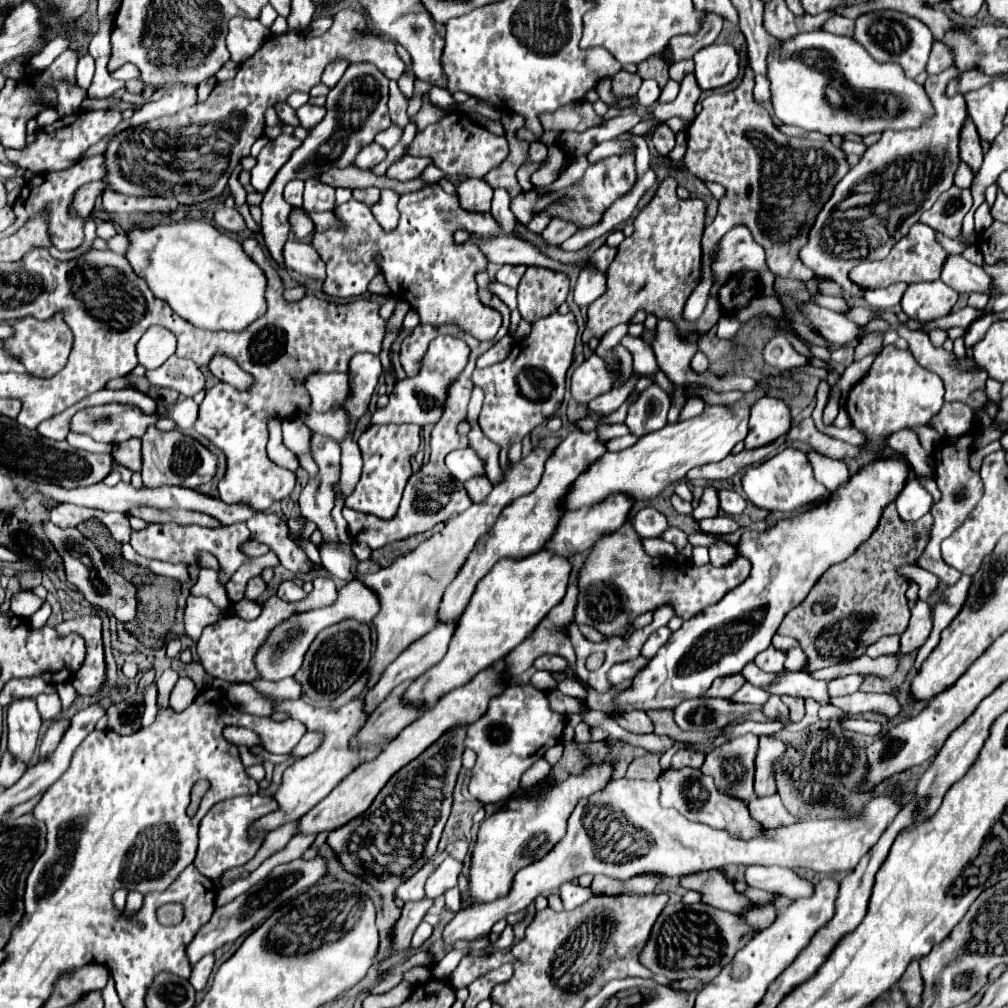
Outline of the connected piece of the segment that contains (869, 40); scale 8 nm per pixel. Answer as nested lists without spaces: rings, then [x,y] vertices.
[[[871,11],[871,13],[859,15],[855,19],[855,29],[851,37],[859,41],[875,61],[899,63],[905,71],[905,77],[911,77],[911,79],[915,79],[919,73],[925,71],[931,45],[933,45],[933,35],[929,27],[923,21],[899,11]]]

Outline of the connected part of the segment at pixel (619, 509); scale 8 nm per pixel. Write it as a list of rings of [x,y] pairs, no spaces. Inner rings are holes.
[[[609,495],[605,497],[601,503],[597,505],[591,505],[591,507],[583,507],[583,509],[575,509],[575,511],[567,511],[561,521],[559,521],[559,527],[557,531],[553,533],[551,541],[547,541],[545,549],[551,549],[553,553],[559,553],[563,557],[571,557],[571,555],[577,555],[577,553],[583,553],[587,551],[591,545],[595,545],[595,541],[599,541],[601,537],[605,537],[607,533],[613,533],[615,529],[619,529],[625,521],[627,521],[627,515],[633,507],[633,499],[627,497],[627,495]]]

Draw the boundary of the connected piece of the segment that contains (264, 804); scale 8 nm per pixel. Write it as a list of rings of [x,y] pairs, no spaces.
[[[259,793],[249,795],[249,797],[225,799],[225,801],[219,801],[217,805],[213,805],[213,809],[203,817],[201,827],[199,827],[199,849],[197,849],[197,857],[195,857],[197,869],[205,877],[215,881],[227,869],[245,865],[249,859],[253,859],[257,849],[265,841],[265,835],[263,833],[251,835],[249,827],[253,825],[253,821],[257,821],[265,813],[273,813],[273,811],[275,811],[275,799],[271,795],[259,795]]]

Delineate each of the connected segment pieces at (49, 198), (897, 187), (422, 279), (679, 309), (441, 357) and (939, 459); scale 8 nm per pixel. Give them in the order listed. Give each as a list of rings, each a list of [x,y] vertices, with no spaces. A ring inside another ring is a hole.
[[[95,155],[95,157],[85,157],[83,161],[79,161],[77,165],[73,165],[71,169],[67,171],[61,171],[61,173],[43,173],[43,175],[35,175],[31,177],[21,193],[19,193],[19,199],[17,203],[13,205],[13,211],[15,211],[15,223],[7,229],[7,235],[17,231],[23,221],[27,221],[27,217],[35,215],[35,213],[41,213],[47,209],[47,217],[49,217],[49,229],[51,229],[51,239],[55,243],[55,247],[59,251],[71,251],[75,249],[81,241],[83,241],[83,219],[79,217],[73,217],[71,215],[71,205],[73,205],[73,195],[75,195],[75,189],[79,189],[81,185],[89,183],[89,181],[97,181],[97,179],[103,179],[105,177],[105,171],[107,167],[103,165],[103,155]]]
[[[955,67],[937,75],[929,75],[923,87],[931,97],[931,105],[937,115],[923,121],[923,125],[917,129],[887,129],[875,145],[867,147],[861,161],[851,167],[851,171],[835,187],[831,199],[817,215],[807,245],[799,253],[801,261],[817,277],[827,277],[843,285],[847,273],[855,265],[887,257],[895,241],[903,237],[903,231],[907,233],[907,229],[919,221],[921,213],[931,209],[937,197],[953,185],[953,175],[959,167],[959,133],[967,111],[963,97],[959,93],[949,97],[945,89],[949,81],[957,77],[959,71]],[[851,193],[873,193],[873,201],[867,205],[867,217],[863,221],[853,221],[853,215],[845,215],[847,227],[841,225],[841,219],[839,227],[831,227],[831,213]]]
[[[437,183],[401,195],[399,211],[401,219],[397,229],[385,233],[375,221],[371,209],[359,201],[349,199],[333,209],[341,225],[327,231],[315,231],[311,239],[311,245],[327,265],[323,293],[343,299],[357,297],[365,293],[369,281],[381,273],[391,293],[397,299],[403,297],[409,301],[419,313],[421,323],[459,323],[461,329],[477,339],[493,339],[501,327],[501,315],[479,301],[475,283],[475,273],[487,267],[487,259],[473,241],[455,245],[453,235],[457,229],[469,229],[475,237],[503,235],[497,221],[489,213],[463,211],[457,195],[447,195]],[[377,255],[381,255],[381,261],[375,261]]]
[[[665,177],[653,199],[635,217],[633,235],[617,247],[617,255],[607,269],[607,293],[587,309],[583,343],[589,343],[591,337],[603,337],[619,323],[627,323],[639,309],[643,309],[647,315],[653,313],[659,321],[669,319],[681,337],[687,333],[697,333],[701,337],[709,333],[719,321],[719,301],[711,295],[703,315],[697,321],[689,323],[683,317],[685,301],[701,281],[701,235],[705,229],[705,201],[679,199],[675,189],[677,181],[673,177]]]
[[[439,335],[431,341],[429,351],[423,357],[421,363],[421,371],[411,377],[411,379],[401,379],[395,383],[391,395],[389,395],[389,403],[385,407],[379,407],[373,415],[371,415],[371,423],[415,423],[419,427],[427,425],[427,423],[437,423],[441,417],[441,407],[445,403],[447,397],[447,387],[451,385],[451,379],[455,381],[457,375],[463,371],[463,367],[467,365],[469,359],[469,347],[463,339],[451,337],[451,335]]]
[[[955,437],[955,439],[947,439],[945,443],[939,445],[939,449],[935,451],[935,463],[937,463],[937,469],[935,469],[935,477],[937,477],[937,487],[941,491],[941,501],[937,505],[933,505],[931,509],[931,515],[933,515],[933,525],[931,525],[931,531],[929,531],[929,541],[917,561],[919,567],[931,571],[933,575],[937,575],[943,583],[947,585],[953,585],[957,583],[957,579],[961,577],[955,569],[949,569],[949,565],[945,565],[943,557],[941,557],[941,541],[947,539],[959,525],[963,525],[963,521],[967,519],[967,515],[971,513],[971,509],[979,503],[979,499],[983,497],[983,483],[981,483],[981,477],[979,473],[971,471],[969,467],[969,455],[971,455],[971,449],[967,443],[959,441],[961,437]]]

